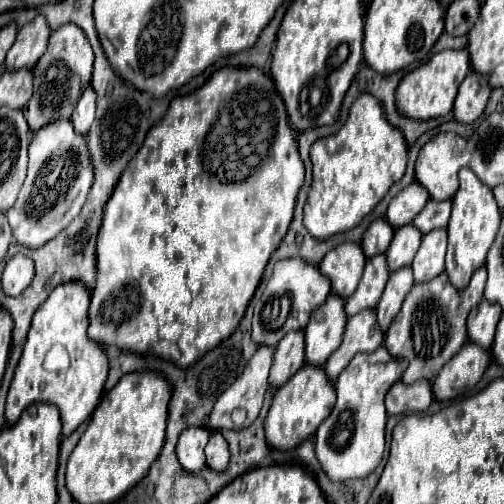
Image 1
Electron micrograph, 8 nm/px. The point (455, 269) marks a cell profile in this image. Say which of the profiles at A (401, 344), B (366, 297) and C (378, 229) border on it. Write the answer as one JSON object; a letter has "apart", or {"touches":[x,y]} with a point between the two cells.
{"A":{"touches":[467,282]},"B":"apart","C":"apart"}

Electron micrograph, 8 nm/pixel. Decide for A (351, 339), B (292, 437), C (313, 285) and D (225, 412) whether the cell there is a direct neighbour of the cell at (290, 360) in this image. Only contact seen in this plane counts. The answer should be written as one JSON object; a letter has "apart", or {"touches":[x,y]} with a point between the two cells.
{"A":"apart","B":{"touches":[292,375]},"C":{"touches":[286,333]},"D":{"touches":[271,366]}}

